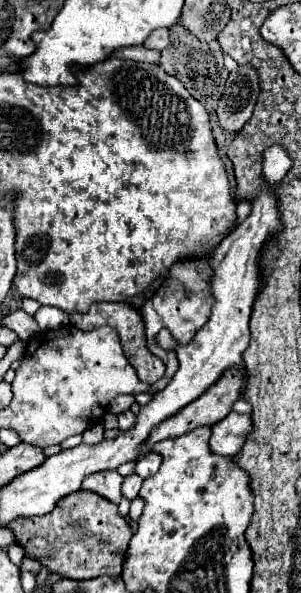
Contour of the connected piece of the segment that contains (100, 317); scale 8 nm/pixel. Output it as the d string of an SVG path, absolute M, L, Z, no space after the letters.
M98 302L98 304L92 304L86 314L72 312L72 314L68 314L68 318L70 318L70 324L76 326L76 328L80 328L80 330L92 330L92 328L98 328L98 326L104 326L104 324L116 328L116 332L120 334L120 340L122 340L126 358L128 358L130 364L136 368L136 372L138 372L138 376L142 378L142 382L154 384L154 382L158 382L158 380L164 376L166 366L164 366L164 362L162 362L160 358L156 358L154 354L148 352L148 348L146 348L146 336L144 336L144 322L142 322L140 310L132 308L132 304Z

